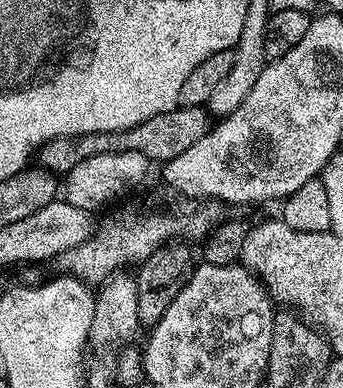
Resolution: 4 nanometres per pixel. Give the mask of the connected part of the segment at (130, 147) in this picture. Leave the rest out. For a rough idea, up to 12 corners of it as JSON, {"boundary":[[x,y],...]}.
{"boundary":[[176,107],[123,132],[61,136],[36,153],[43,172],[109,152],[165,162],[208,131],[205,107]]}

